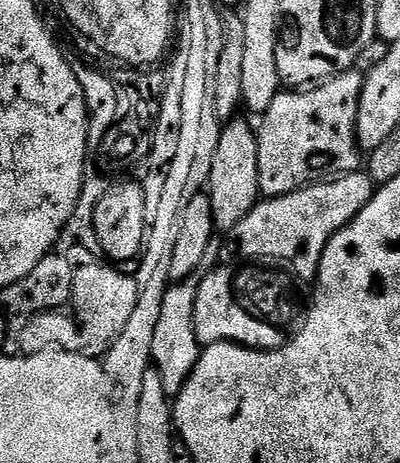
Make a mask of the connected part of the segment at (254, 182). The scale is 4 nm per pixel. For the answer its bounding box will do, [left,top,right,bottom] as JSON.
[207,117,261,233]

